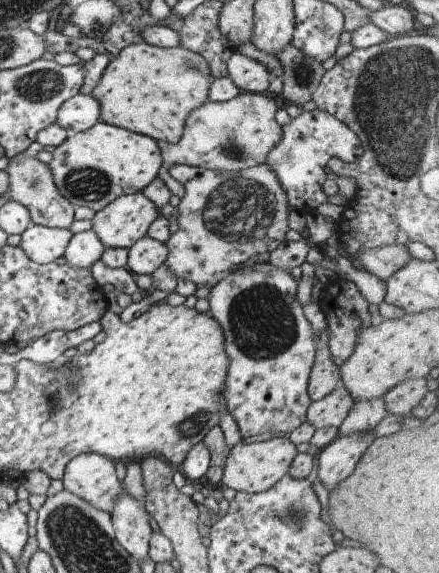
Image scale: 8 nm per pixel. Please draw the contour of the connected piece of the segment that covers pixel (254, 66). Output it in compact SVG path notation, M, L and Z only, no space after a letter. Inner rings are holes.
M236 51L227 59L226 67L228 76L240 92L268 93L267 88L272 79L271 73L255 59Z

